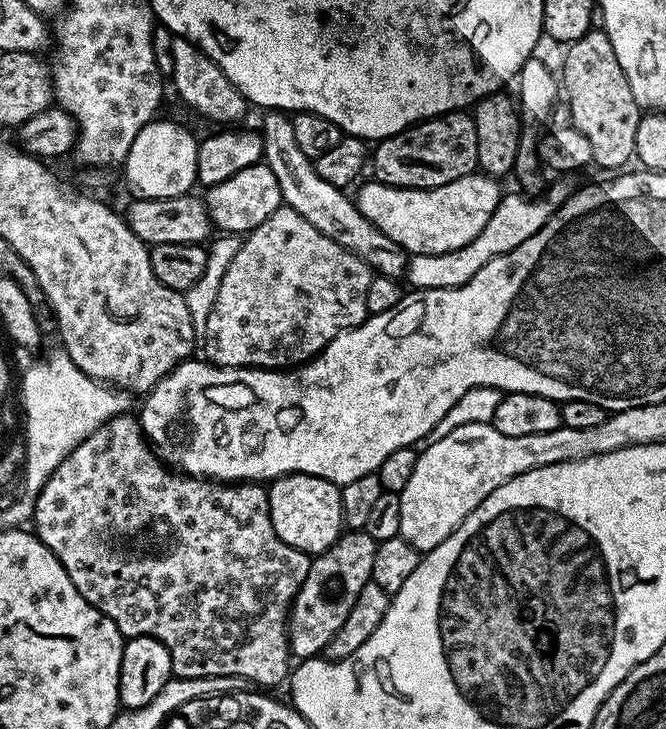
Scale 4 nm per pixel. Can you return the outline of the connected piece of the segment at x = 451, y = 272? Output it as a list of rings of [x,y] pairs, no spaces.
[[[505,191],[501,195],[494,214],[490,214],[490,222],[486,222],[482,234],[478,234],[474,242],[446,254],[412,256],[406,265],[407,283],[413,289],[457,288],[470,282],[470,278],[474,278],[474,274],[478,274],[478,270],[482,270],[486,262],[513,252],[518,246],[522,246],[522,242],[526,242],[526,238],[538,234],[538,230],[542,230],[542,226],[552,217],[553,205],[548,205],[544,200],[536,200],[540,198],[529,198],[519,191],[516,192]]]

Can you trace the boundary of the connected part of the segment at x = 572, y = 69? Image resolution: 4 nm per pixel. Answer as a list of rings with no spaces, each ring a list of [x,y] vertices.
[[[590,30],[567,45],[565,52],[568,53],[564,56],[562,88],[568,91],[571,127],[582,130],[590,142],[595,167],[623,169],[623,164],[636,155],[634,137],[642,109],[634,102],[630,82],[626,82],[626,74],[622,74],[622,66],[618,66],[618,58],[614,58],[614,46],[610,46],[610,38],[603,30]]]

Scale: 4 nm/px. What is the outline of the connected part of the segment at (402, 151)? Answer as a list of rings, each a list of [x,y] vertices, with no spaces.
[[[467,111],[445,112],[442,116],[434,116],[430,120],[422,120],[419,124],[412,125],[411,128],[404,128],[398,134],[387,136],[384,140],[379,141],[375,145],[374,151],[370,156],[370,168],[373,168],[375,179],[382,184],[389,184],[395,188],[437,188],[438,186],[446,186],[450,182],[454,182],[463,176],[471,176],[478,168],[478,130],[474,130],[474,122],[471,115]]]

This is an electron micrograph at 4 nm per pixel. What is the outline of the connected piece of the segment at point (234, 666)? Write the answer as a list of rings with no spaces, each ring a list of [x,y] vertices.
[[[121,414],[110,418],[98,430],[94,430],[94,434],[90,434],[76,447],[72,453],[63,460],[58,466],[58,470],[54,470],[54,474],[50,474],[50,478],[46,482],[46,486],[42,486],[42,490],[36,495],[36,506],[32,509],[31,519],[36,520],[35,535],[40,537],[41,542],[47,546],[49,550],[58,558],[58,562],[62,562],[62,566],[66,570],[66,574],[70,574],[70,582],[74,582],[74,586],[78,590],[78,594],[82,594],[82,598],[86,598],[86,602],[90,602],[102,614],[106,614],[106,618],[110,618],[118,626],[120,635],[125,638],[134,636],[149,636],[158,642],[162,642],[162,646],[166,646],[166,650],[172,659],[173,677],[181,680],[207,680],[209,678],[225,678],[224,676],[241,676],[244,680],[253,680],[253,685],[259,686],[264,690],[272,690],[275,684],[280,684],[289,679],[290,676],[290,653],[288,651],[288,618],[290,615],[290,605],[292,600],[298,594],[298,590],[302,586],[302,582],[306,582],[306,574],[310,574],[310,566],[313,557],[307,552],[298,550],[294,546],[290,546],[286,542],[282,542],[282,538],[278,538],[278,534],[274,530],[274,526],[270,522],[270,514],[268,513],[268,489],[256,482],[217,482],[214,480],[206,480],[198,476],[185,476],[177,474],[169,469],[168,465],[156,455],[153,447],[148,442],[147,436],[140,428],[139,419],[132,414]]]

